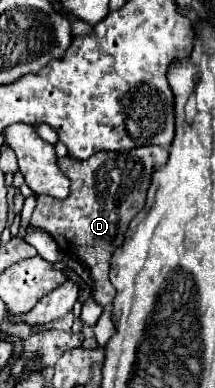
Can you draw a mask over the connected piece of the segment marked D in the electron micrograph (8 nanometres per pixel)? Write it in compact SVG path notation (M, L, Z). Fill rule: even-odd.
M140 146L124 152L98 152L88 160L76 160L72 156L58 158L58 168L70 178L70 196L58 200L42 194L36 200L32 214L32 228L48 232L66 256L80 258L94 280L92 298L110 308L116 290L108 278L112 252L124 242L126 230L134 216L144 210L148 188L152 184L154 170L168 162L168 150L162 146Z

